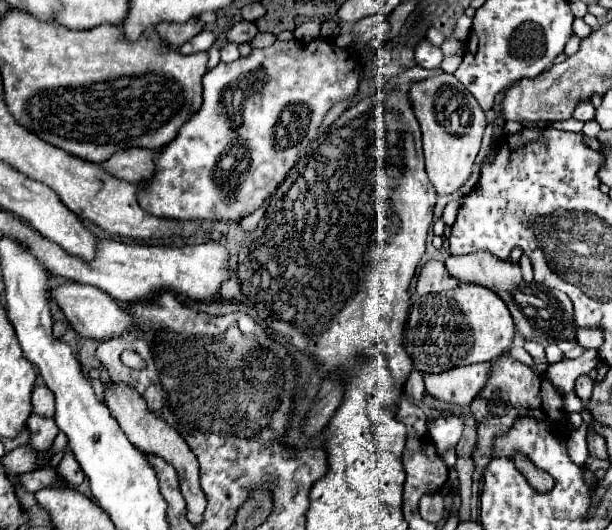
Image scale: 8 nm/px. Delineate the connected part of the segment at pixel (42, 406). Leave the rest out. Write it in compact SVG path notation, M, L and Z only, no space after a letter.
M35 386L33 388L31 404L33 404L33 414L37 414L37 416L51 418L55 414L55 398L47 386Z

